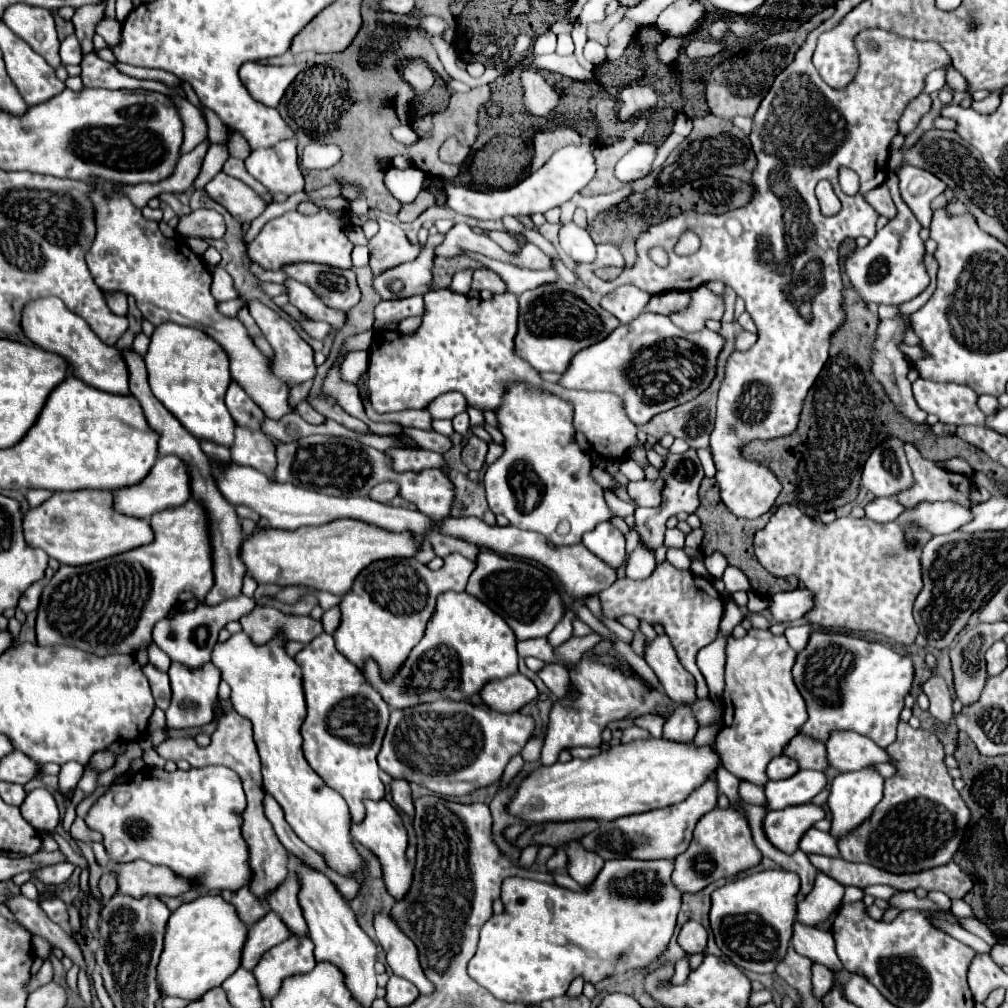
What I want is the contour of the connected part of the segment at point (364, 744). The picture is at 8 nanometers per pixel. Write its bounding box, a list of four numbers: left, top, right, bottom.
[294,632,388,824]

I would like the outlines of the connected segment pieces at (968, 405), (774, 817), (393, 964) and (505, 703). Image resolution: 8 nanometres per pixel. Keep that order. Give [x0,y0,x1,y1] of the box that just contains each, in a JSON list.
[[912,378,986,426],[764,802,826,852],[374,910,432,994],[480,672,538,712]]

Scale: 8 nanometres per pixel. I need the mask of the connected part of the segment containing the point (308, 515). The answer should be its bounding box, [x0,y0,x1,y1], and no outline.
[212,462,430,536]

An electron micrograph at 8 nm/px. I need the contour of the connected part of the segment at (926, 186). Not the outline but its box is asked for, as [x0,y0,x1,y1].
[898,166,946,228]

